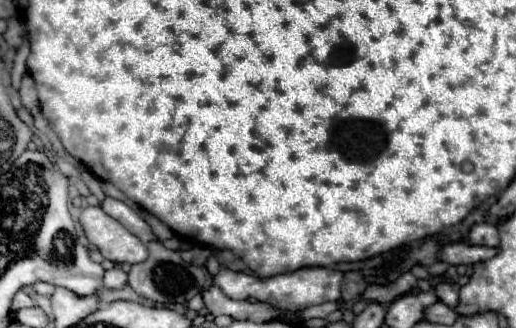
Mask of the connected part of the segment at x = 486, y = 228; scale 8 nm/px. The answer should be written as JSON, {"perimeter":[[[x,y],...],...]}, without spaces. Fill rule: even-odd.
{"perimeter":[[[477,223],[471,227],[471,233],[467,237],[467,243],[471,245],[485,245],[485,247],[497,247],[499,245],[499,233],[497,227],[491,223]]]}

